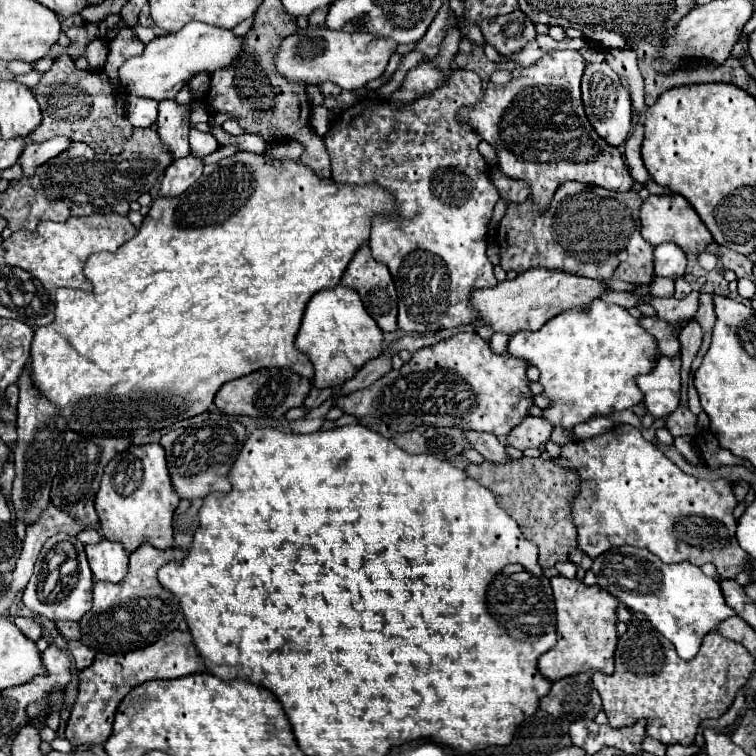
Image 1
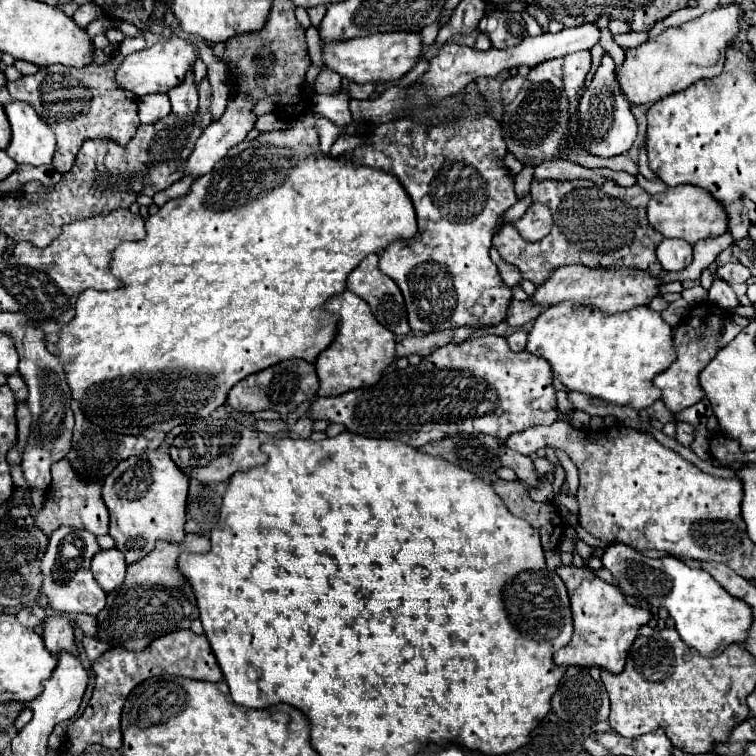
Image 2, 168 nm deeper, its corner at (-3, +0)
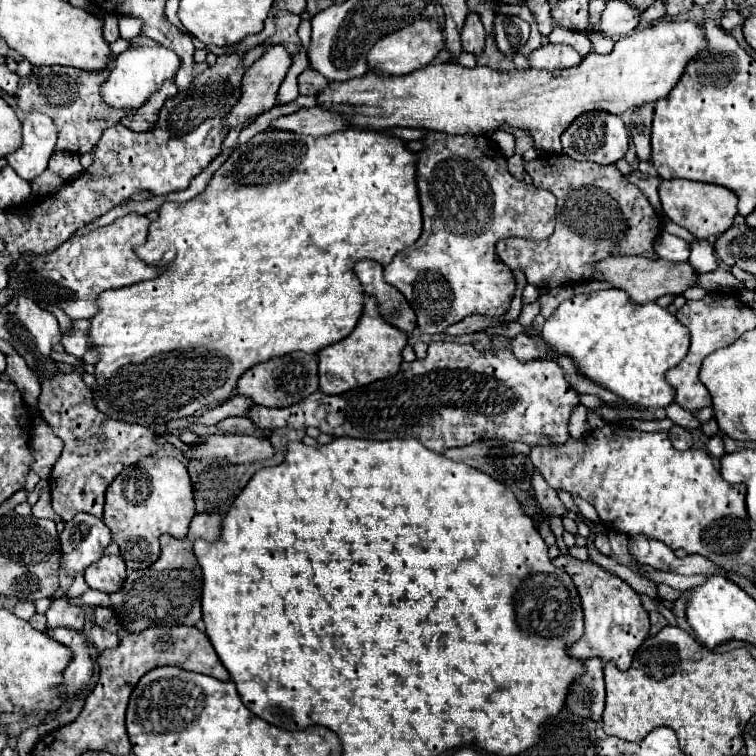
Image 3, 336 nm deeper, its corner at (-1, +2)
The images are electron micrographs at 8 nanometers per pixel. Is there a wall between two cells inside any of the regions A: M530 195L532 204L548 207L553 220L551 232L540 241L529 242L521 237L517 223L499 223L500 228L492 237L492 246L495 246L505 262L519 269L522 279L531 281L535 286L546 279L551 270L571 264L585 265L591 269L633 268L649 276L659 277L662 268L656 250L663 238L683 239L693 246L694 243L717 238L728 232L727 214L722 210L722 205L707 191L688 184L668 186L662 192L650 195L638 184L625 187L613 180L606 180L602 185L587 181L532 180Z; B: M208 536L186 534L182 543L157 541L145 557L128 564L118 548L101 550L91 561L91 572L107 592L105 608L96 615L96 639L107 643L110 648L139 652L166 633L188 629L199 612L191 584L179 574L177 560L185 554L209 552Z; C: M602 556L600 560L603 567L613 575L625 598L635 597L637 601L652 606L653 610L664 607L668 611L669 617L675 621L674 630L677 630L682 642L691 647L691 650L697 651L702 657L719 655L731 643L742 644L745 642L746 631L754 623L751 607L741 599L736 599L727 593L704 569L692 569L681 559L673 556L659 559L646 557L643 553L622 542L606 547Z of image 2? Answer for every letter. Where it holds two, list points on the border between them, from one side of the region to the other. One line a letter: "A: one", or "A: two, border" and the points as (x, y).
A: two, border (652, 195), (645, 207), (646, 219), (648, 224), (664, 237)
B: two, border (128, 564), (125, 568), (125, 578), (122, 583), (107, 593)
C: one

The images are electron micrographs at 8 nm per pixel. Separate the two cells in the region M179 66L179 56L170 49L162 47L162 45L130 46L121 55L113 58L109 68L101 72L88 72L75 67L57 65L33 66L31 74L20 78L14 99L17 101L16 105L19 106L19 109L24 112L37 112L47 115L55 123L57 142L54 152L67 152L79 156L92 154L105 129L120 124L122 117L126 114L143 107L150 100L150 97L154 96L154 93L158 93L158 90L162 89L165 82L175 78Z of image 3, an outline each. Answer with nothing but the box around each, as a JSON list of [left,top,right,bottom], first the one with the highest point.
[[100,45,179,110],[14,66,130,155]]

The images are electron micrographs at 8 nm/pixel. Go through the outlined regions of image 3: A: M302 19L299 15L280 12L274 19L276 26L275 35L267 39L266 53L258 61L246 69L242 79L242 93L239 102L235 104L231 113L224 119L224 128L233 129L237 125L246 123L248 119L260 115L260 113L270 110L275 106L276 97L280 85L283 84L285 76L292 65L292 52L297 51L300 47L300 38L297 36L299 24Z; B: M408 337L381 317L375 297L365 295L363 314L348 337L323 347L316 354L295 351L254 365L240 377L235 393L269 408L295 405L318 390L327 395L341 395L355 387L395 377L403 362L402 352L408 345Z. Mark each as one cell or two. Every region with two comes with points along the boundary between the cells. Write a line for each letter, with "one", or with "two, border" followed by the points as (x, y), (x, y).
A: two, border (266, 48), (278, 43), (284, 45), (291, 52)
B: two, border (317, 353), (317, 375), (320, 389)

